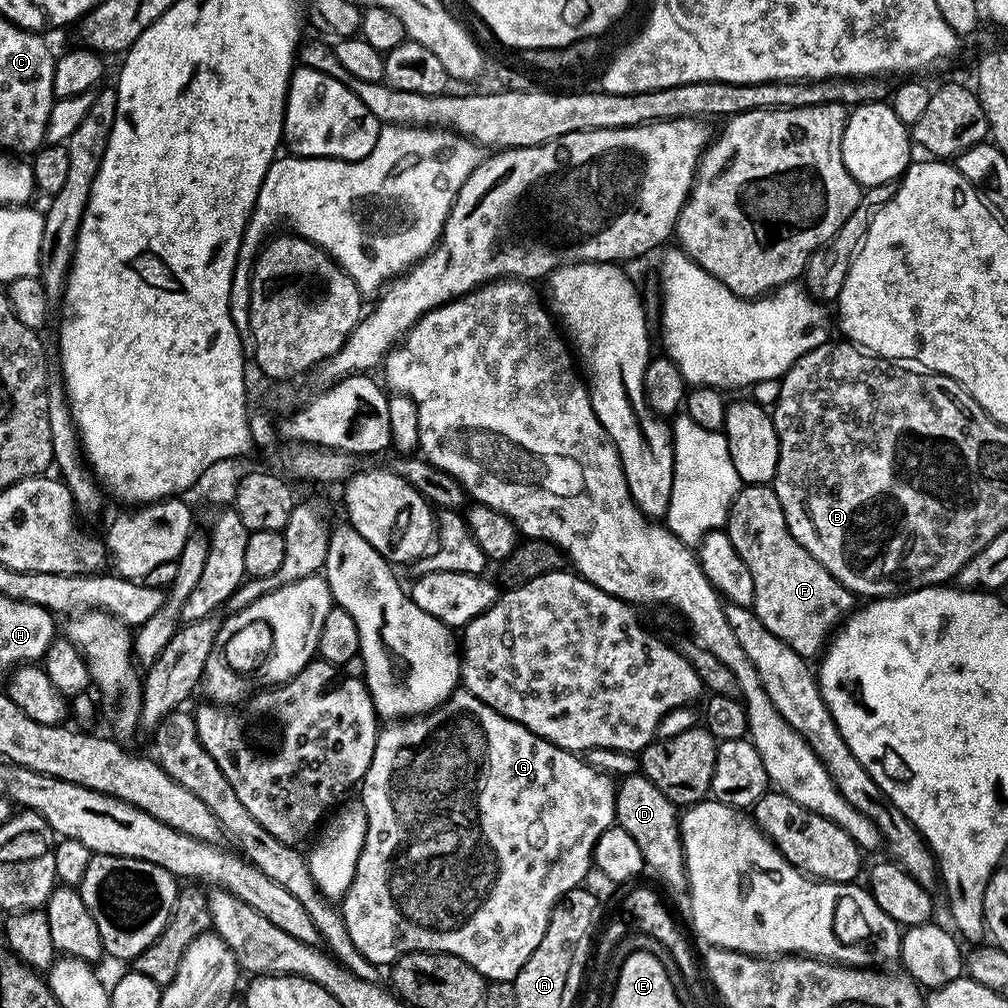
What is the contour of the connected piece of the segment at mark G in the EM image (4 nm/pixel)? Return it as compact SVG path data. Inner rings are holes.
M457 690L457 691L455 691L455 692L453 692L453 693L452 693L452 695L451 695L451 696L449 696L449 697L448 697L448 699L446 699L446 700L443 700L443 701L442 701L442 702L441 702L441 704L440 704L440 707L439 707L439 708L436 708L436 709L435 709L435 710L434 710L434 711L432 711L432 712L429 712L429 713L427 713L427 714L425 714L425 715L423 715L423 716L413 716L413 717L411 717L411 718L405 718L405 719L403 719L403 720L401 720L401 721L399 721L399 722L388 722L388 723L385 723L385 724L384 724L384 725L383 725L383 727L381 727L381 728L380 728L380 729L379 729L379 731L377 731L377 734L376 734L376 745L375 745L375 746L374 746L374 758L373 758L373 759L372 759L372 761L371 761L371 762L370 762L370 766L369 766L369 767L368 767L368 769L367 769L367 770L366 770L366 774L365 774L365 775L364 775L364 779L363 779L363 781L362 781L362 783L361 783L361 784L360 784L360 785L359 785L359 788L358 788L358 793L359 793L359 792L360 792L360 796L358 796L358 800L359 800L359 803L361 803L361 804L363 804L363 806L364 806L364 809L365 809L365 810L366 810L366 822L367 822L367 823L368 823L368 825L367 825L367 826L366 826L366 838L365 838L365 839L364 839L364 845L363 845L363 846L362 846L362 854L358 854L358 866L357 866L357 867L356 867L356 877L355 877L355 878L354 878L354 882L350 882L350 886L349 886L349 887L348 887L348 892L347 892L347 893L346 893L346 894L345 894L345 895L344 895L344 897L343 897L343 898L342 898L342 911L343 911L343 913L344 913L344 921L345 921L345 922L346 922L346 930L350 930L350 938L351 938L351 940L352 940L352 941L354 941L354 946L358 946L358 950L359 950L359 951L360 951L360 952L361 952L361 954L363 954L363 955L364 955L364 956L365 956L365 958L367 958L367 959L368 959L368 960L369 960L369 962L371 962L371 964L375 964L375 965L377 965L377 966L383 966L383 964L385 964L385 966L391 966L391 965L393 965L393 964L395 964L395 962L396 962L396 960L397 960L397 959L398 959L398 957L400 957L400 956L405 956L405 954L407 954L407 952L415 952L415 951L417 951L417 952L445 952L445 953L446 953L446 954L450 954L450 955L451 955L451 956L457 956L457 957L458 957L458 958L462 958L462 959L463 959L463 960L465 960L465 961L466 961L466 963L468 963L468 964L469 964L469 965L470 965L470 966L474 966L474 970L478 970L478 974L482 974L482 975L483 975L483 976L484 976L484 979L485 979L485 981L488 981L488 982L491 982L491 981L494 981L494 980L511 980L511 981L515 981L515 979L516 979L516 975L517 975L517 974L519 974L519 972L520 972L520 971L521 971L521 970L522 970L522 966L526 966L526 962L527 962L527 961L528 961L528 959L529 959L529 958L530 958L530 954L534 954L534 950L538 950L538 942L542 942L542 934L546 934L546 926L547 926L547 925L548 925L548 923L549 923L549 922L550 922L550 914L551 914L551 913L552 913L552 907L553 907L553 906L554 906L554 905L555 905L555 904L556 904L556 903L558 903L558 901L560 901L560 900L562 900L562 899L564 899L564 896L565 896L565 895L566 895L566 893L568 893L568 892L570 892L570 891L573 891L573 890L576 890L576 889L579 889L579 888L580 888L580 887L581 887L581 885L583 885L583 884L580 884L580 883L582 883L582 882L583 882L583 880L584 880L584 879L586 879L586 878L587 878L587 876L588 876L588 868L589 868L589 872L590 872L590 869L591 869L591 868L592 868L592 867L593 867L593 864L594 864L594 861L593 861L593 859L592 859L592 852L593 852L593 851L594 851L594 849L595 849L595 848L596 848L596 843L597 843L597 842L598 842L598 838L602 838L602 834L603 834L603 833L604 833L604 831L605 831L605 830L607 830L607 829L608 829L608 828L611 828L611 827L613 827L613 825L615 825L615 824L616 824L616 790L617 790L617 785L616 785L616 784L615 784L615 783L614 783L614 780L613 780L613 784L612 784L612 780L611 780L611 778L610 778L610 777L608 777L608 776L607 776L607 774L606 774L606 773L604 773L604 772L595 772L595 770L594 770L594 769L592 769L592 768L591 768L591 766L590 766L590 765L588 765L588 764L587 764L587 762L586 762L586 761L584 761L584 760L587 760L587 759L584 759L584 758L581 758L581 757L580 757L580 756L579 756L579 755L577 755L577 753L574 753L574 752L568 752L568 751L566 751L566 750L565 750L565 749L564 749L564 748L560 748L560 747L559 747L559 746L557 746L557 744L551 744L551 742L550 742L550 741L548 741L548 740L543 740L543 738L541 738L541 737L540 737L540 736L539 736L539 735L538 735L538 734L534 734L534 733L533 733L533 732L531 732L531 731L530 731L530 730L526 730L526 726L522 726L522 725L521 725L521 724L519 724L519 723L518 723L518 722L514 722L514 721L513 721L513 720L511 720L511 719L510 719L510 718L506 718L506 717L505 717L505 716L503 716L503 715L502 715L502 714L498 714L498 713L497 713L497 712L495 712L495 711L494 711L494 710L493 710L493 709L492 709L492 708L491 708L491 707L490 707L490 706L486 706L486 702L482 702L482 701L481 701L481 700L480 700L480 699L479 699L479 698L478 698L478 697L477 697L477 696L475 696L475 695L474 695L474 694L470 694L470 693L469 693L469 692L467 692L467 691L466 691L466 690Z

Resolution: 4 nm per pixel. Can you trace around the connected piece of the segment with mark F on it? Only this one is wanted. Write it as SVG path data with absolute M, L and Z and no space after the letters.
M744 484L728 511L726 531L738 558L746 562L746 570L750 570L750 578L754 578L754 602L751 609L756 617L774 634L774 638L782 638L790 650L794 650L805 658L816 658L823 653L830 637L839 629L842 621L853 611L854 593L845 584L838 582L790 534L790 526L786 526L786 514L782 510L782 502L778 502L775 487L766 484Z

